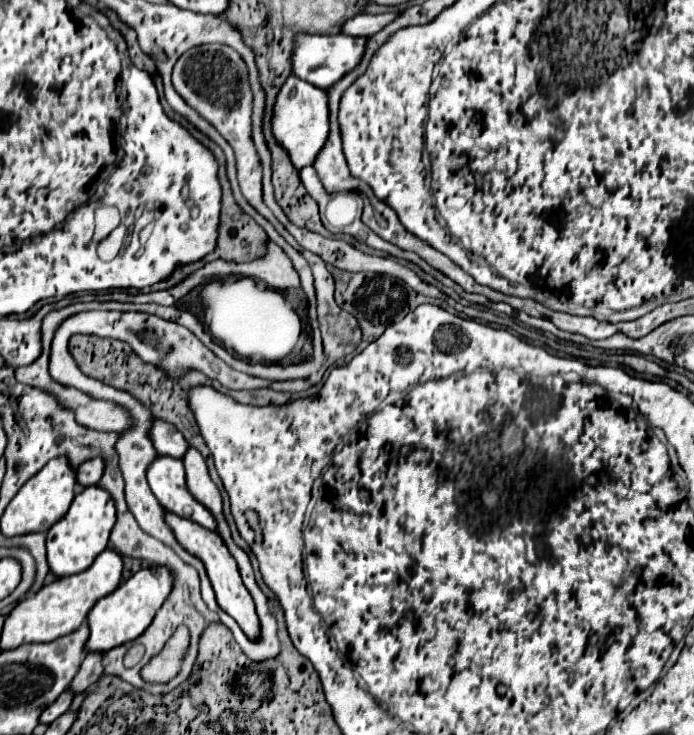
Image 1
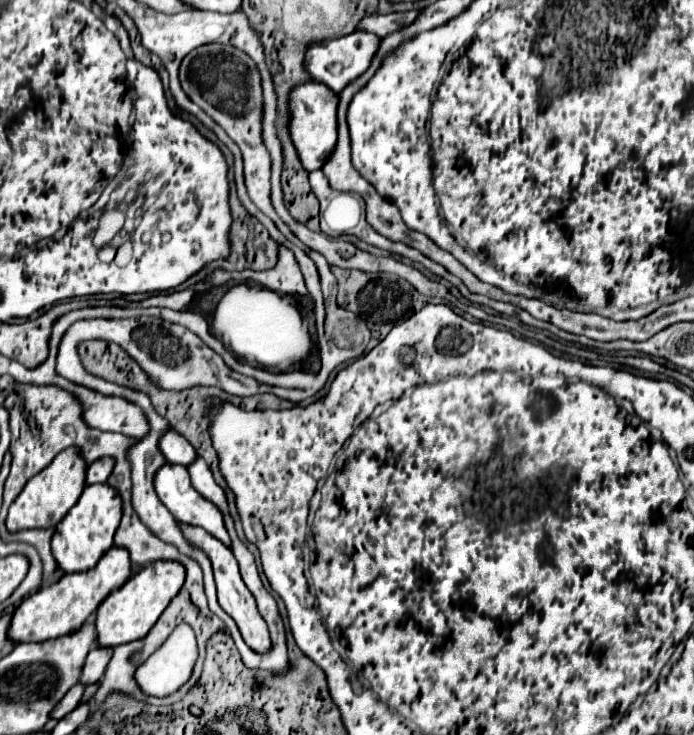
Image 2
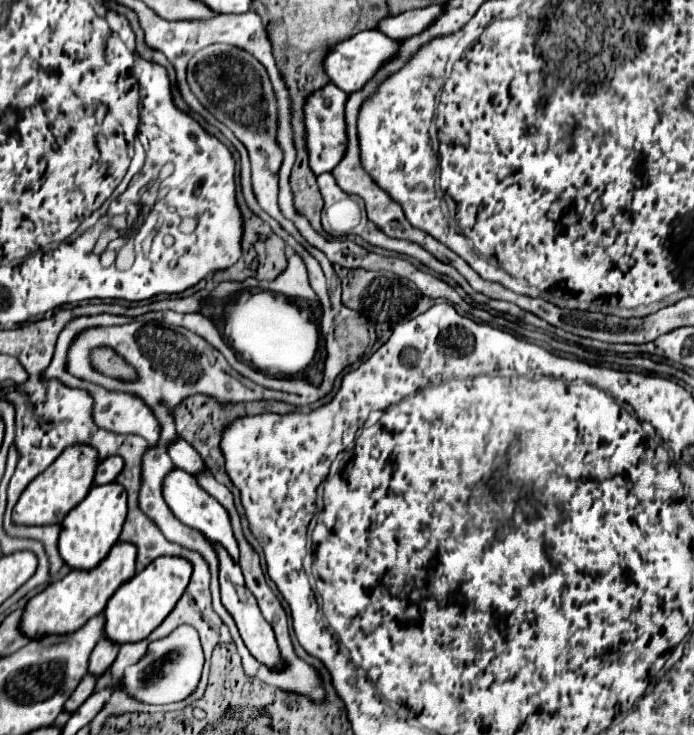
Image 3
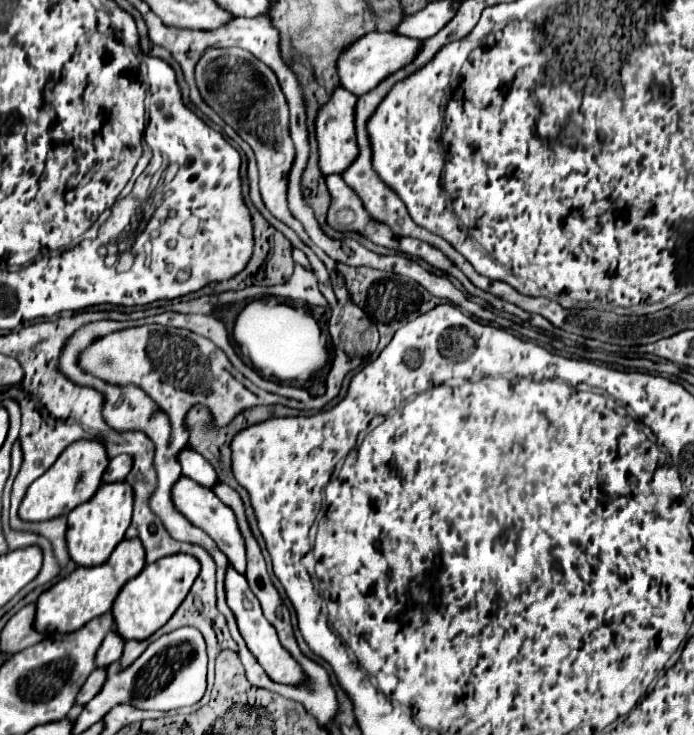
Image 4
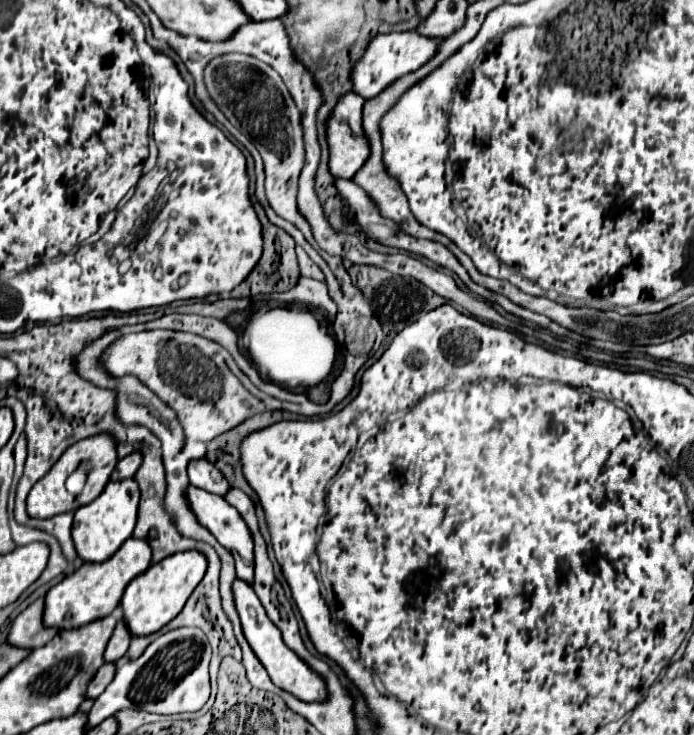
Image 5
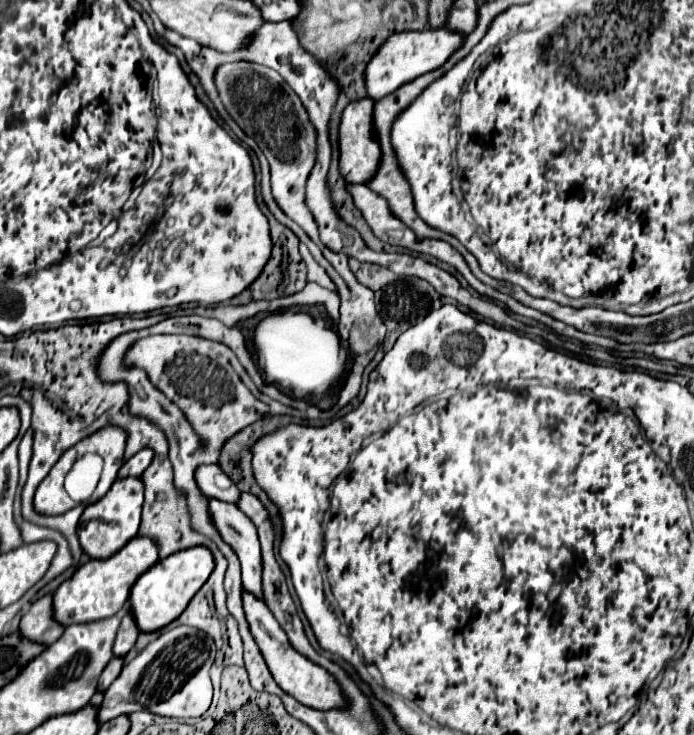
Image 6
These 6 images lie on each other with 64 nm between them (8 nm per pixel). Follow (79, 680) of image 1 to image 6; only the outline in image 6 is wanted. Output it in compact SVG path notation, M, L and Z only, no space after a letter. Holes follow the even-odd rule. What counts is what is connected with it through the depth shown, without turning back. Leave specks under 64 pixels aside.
M128 606L128 612L126 612L126 616L122 618L122 624L120 624L120 630L118 630L118 636L116 636L114 656L124 656L124 654L128 654L128 652L134 648L138 634L140 634L140 628L136 626L136 622L134 622L134 618L132 618L132 612L130 612L130 606Z

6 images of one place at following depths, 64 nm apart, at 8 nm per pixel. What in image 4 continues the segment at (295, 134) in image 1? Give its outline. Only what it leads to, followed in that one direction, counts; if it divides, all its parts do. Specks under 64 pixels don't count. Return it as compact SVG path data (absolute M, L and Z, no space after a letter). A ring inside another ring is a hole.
M336 88L332 94L332 100L318 112L316 118L316 136L318 136L318 146L320 146L320 170L330 176L330 174L340 174L352 160L356 160L356 152L360 152L356 144L356 132L354 132L354 110L356 110L358 98L348 92L346 88Z

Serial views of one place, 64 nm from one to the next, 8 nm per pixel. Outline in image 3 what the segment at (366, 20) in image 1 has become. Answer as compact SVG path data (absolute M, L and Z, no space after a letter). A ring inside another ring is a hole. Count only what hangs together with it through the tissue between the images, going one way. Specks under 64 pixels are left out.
M430 4L426 8L420 10L410 10L392 18L386 18L380 22L378 30L384 32L386 36L392 38L412 38L416 34L422 34L422 30L432 24L432 20L436 20L436 16L440 14L440 4Z

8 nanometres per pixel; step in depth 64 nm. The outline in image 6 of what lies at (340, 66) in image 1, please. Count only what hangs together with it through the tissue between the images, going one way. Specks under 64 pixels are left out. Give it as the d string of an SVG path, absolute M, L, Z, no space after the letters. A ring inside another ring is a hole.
M426 28L420 32L400 32L386 40L386 44L380 48L380 52L368 62L366 68L366 90L368 96L374 100L380 100L392 92L396 92L406 82L416 80L418 76L432 72L448 62L448 58L460 50L460 44L464 44L464 34L456 30L434 30Z

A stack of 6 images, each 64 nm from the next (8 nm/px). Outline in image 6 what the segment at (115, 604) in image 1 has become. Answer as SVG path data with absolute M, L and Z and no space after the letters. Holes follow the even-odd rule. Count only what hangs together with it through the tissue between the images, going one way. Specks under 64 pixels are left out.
M192 546L156 562L148 572L144 572L144 576L136 580L130 592L132 614L136 618L138 628L142 632L152 632L174 622L186 610L194 594L206 584L212 570L214 570L214 556L204 546Z

